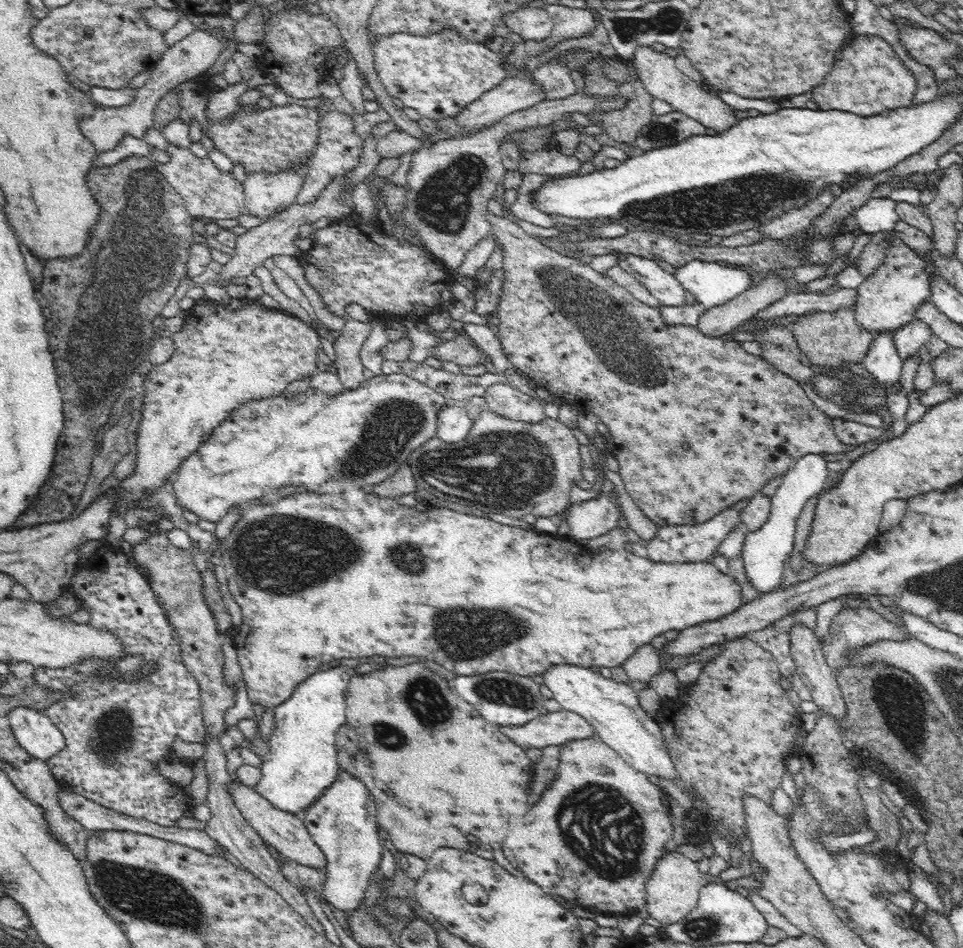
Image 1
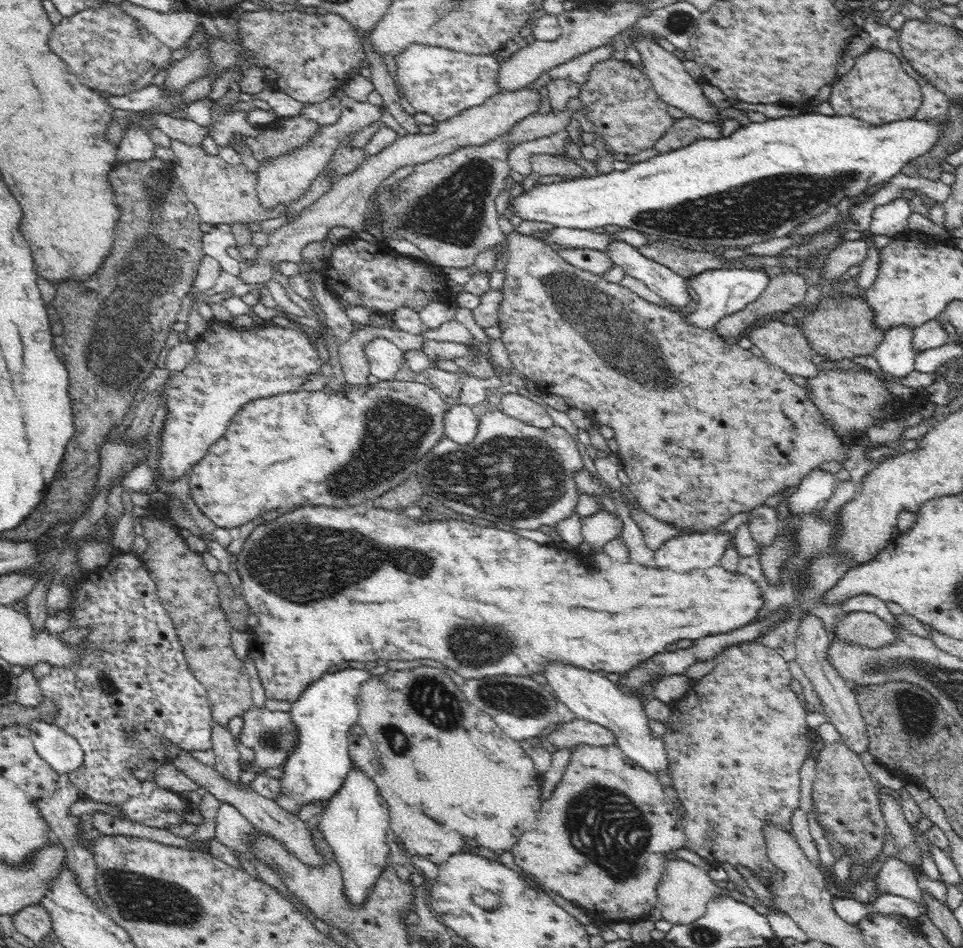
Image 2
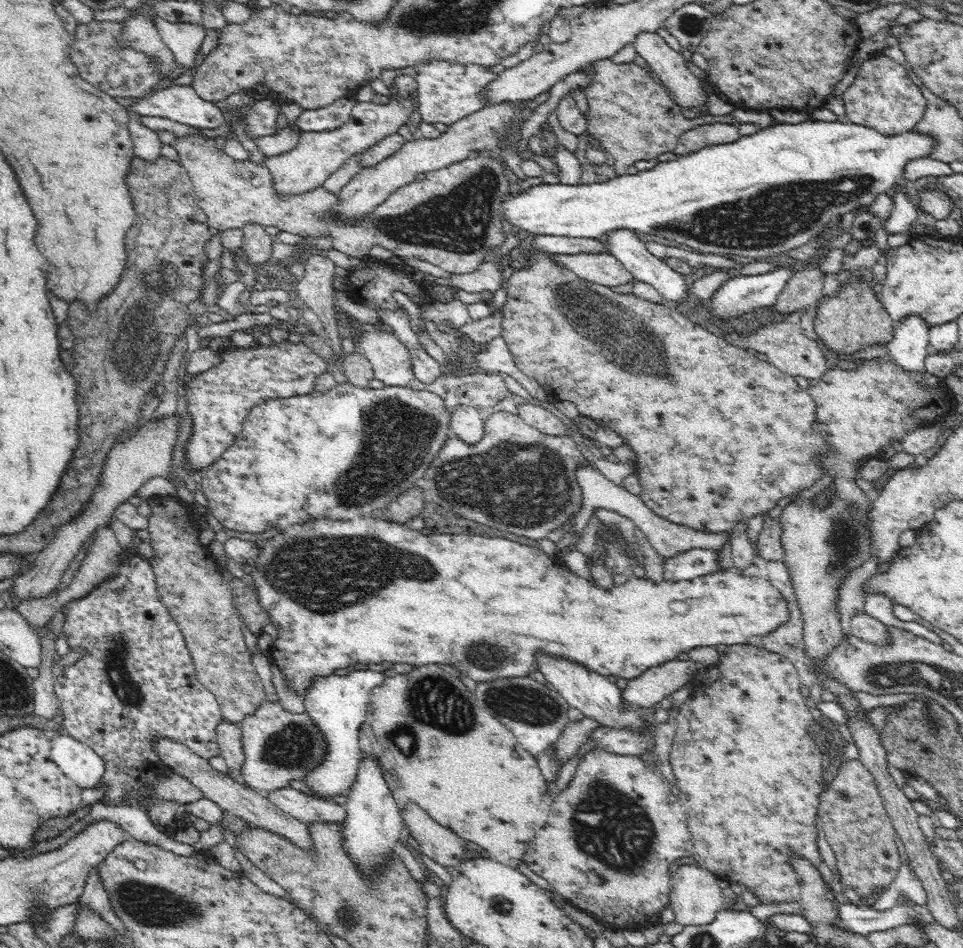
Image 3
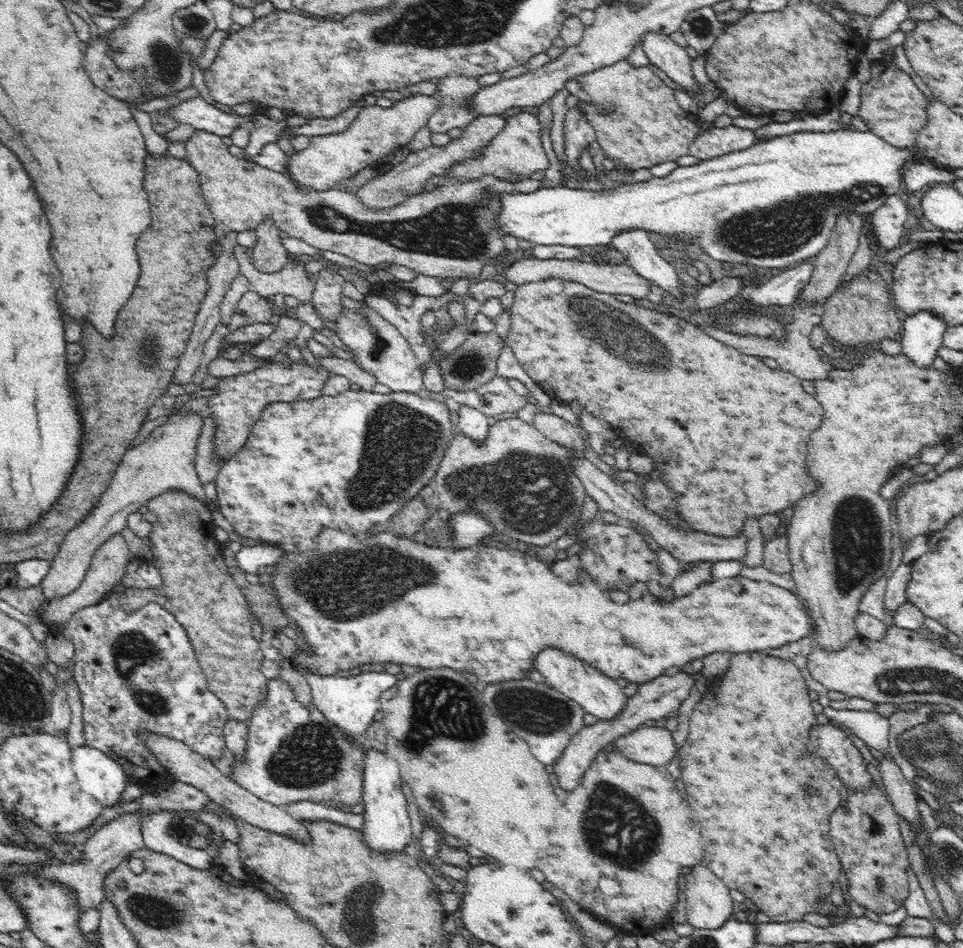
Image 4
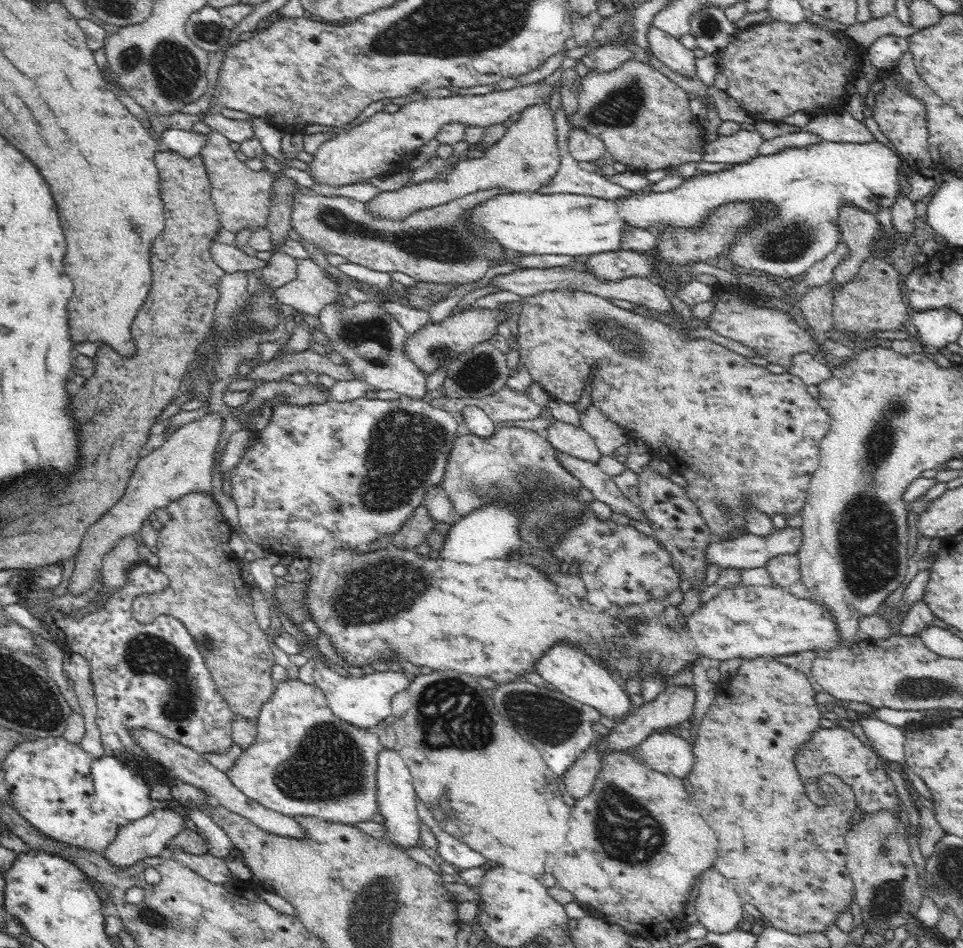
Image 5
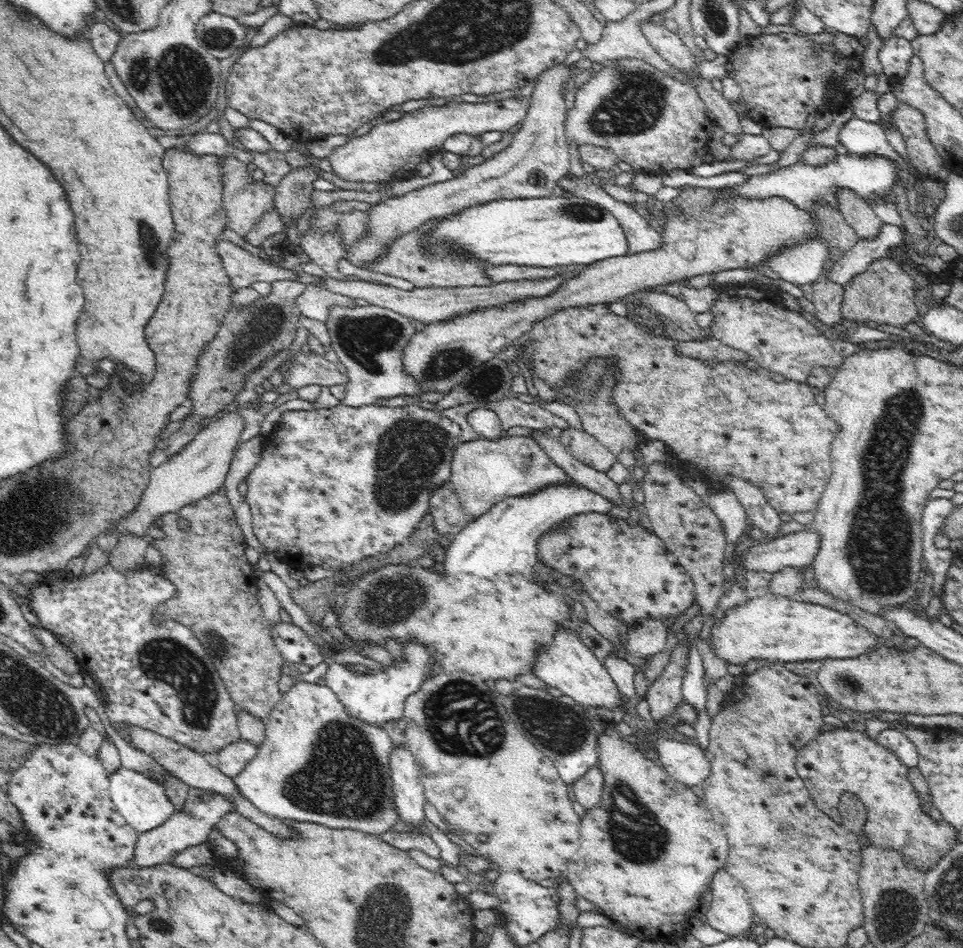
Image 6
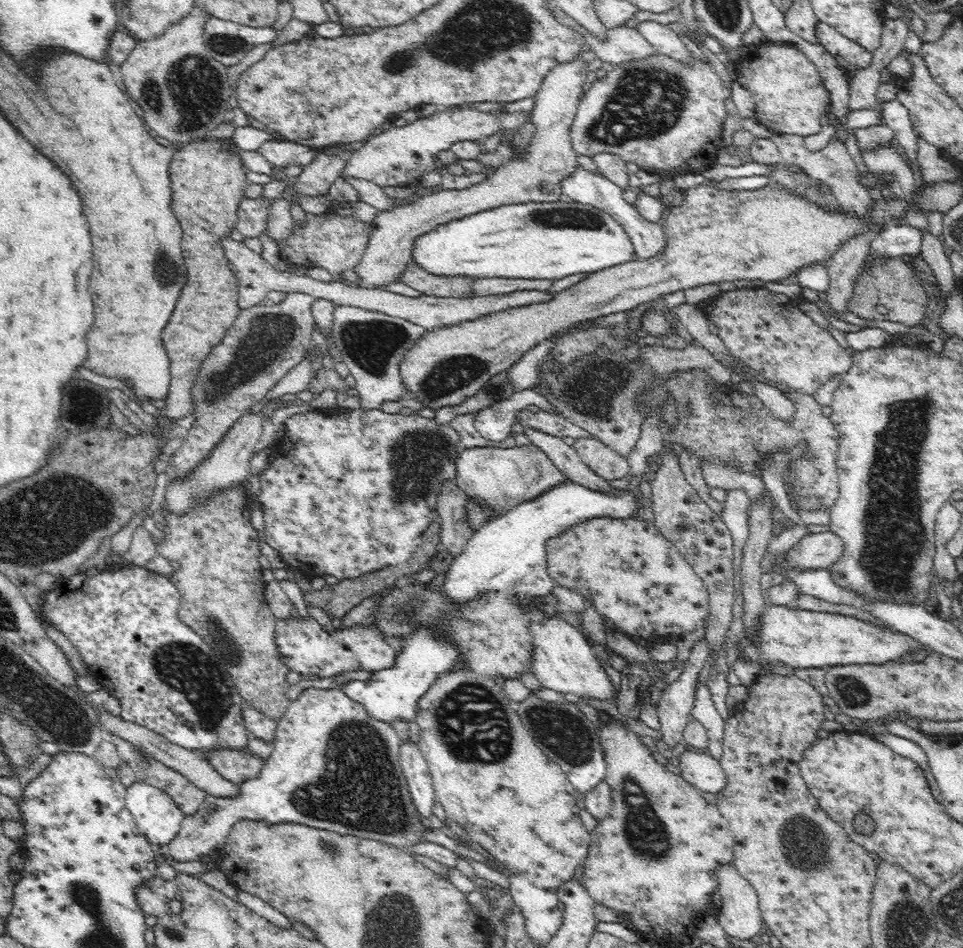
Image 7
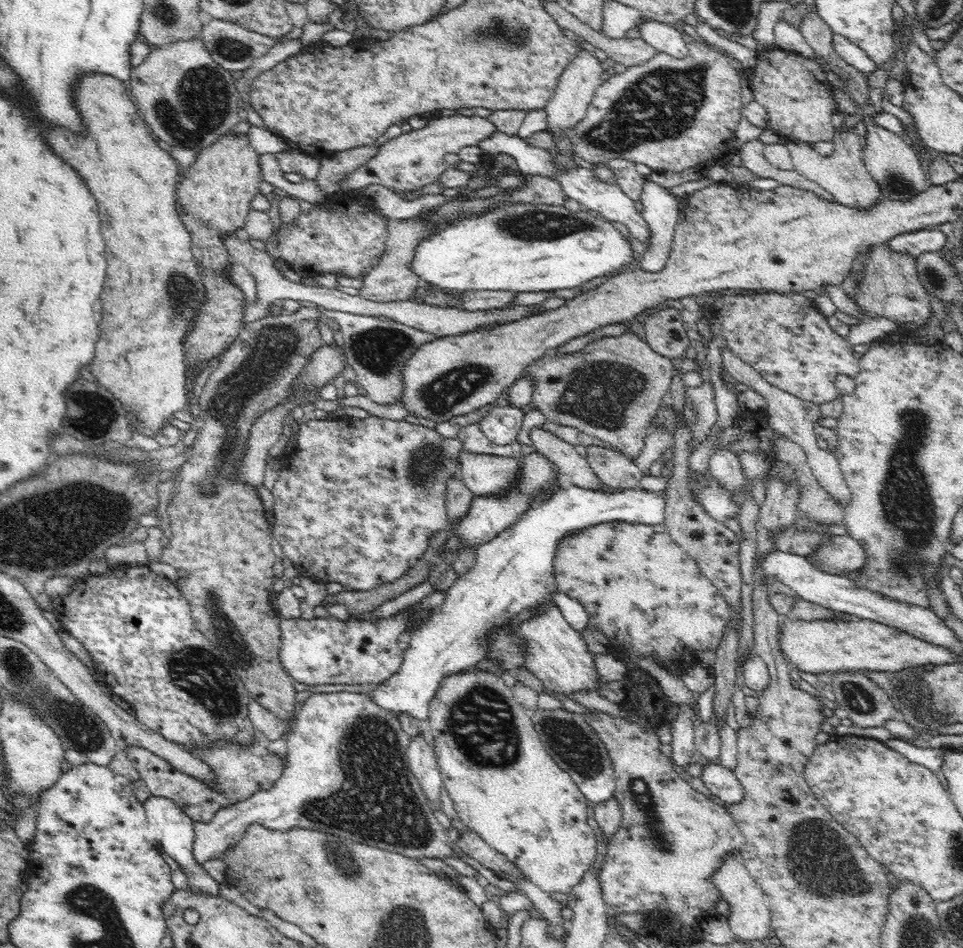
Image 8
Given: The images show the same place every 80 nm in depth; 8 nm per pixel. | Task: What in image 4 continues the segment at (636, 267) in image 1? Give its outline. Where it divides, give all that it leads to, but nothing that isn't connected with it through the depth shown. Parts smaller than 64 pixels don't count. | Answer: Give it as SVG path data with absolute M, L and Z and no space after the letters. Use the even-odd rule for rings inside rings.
M640 229L622 231L611 240L611 246L622 253L629 266L646 281L652 282L652 285L664 289L676 298L682 295L676 269L658 253L648 232Z

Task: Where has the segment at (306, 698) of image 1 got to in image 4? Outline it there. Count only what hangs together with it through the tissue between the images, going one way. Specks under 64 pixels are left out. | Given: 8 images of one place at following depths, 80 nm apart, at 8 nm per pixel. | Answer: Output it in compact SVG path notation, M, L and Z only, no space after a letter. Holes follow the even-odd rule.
M304 669L303 675L310 684L312 704L347 736L362 744L368 726L382 715L381 694L395 687L401 680L401 674L378 674L374 670L368 670L358 676L343 673L328 676Z

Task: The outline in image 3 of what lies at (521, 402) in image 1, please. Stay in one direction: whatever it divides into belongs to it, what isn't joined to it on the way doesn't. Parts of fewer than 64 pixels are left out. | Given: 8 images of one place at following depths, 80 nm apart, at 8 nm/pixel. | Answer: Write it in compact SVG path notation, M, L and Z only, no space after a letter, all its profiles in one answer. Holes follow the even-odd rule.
M524 404L518 407L520 418L530 427L548 436L571 437L572 431L554 414L535 404Z

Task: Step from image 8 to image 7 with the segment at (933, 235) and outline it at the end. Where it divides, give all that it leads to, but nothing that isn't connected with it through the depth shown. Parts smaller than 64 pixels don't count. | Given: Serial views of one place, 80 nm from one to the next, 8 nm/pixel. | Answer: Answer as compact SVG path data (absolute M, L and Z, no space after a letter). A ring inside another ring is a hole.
M910 224L888 225L873 235L870 252L865 268L872 264L874 258L901 257L904 254L920 254L924 240L924 231Z

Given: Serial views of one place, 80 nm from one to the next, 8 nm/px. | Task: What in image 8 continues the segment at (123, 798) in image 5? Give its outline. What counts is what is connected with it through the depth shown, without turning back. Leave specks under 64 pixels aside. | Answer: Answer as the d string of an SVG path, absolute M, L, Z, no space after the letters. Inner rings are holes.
M152 798L144 804L146 816L148 817L148 831L155 836L161 844L161 850L176 867L187 876L189 887L199 889L199 892L211 893L213 896L222 896L220 882L216 881L210 873L206 872L198 862L193 851L195 847L194 824L192 820L170 800L164 798Z

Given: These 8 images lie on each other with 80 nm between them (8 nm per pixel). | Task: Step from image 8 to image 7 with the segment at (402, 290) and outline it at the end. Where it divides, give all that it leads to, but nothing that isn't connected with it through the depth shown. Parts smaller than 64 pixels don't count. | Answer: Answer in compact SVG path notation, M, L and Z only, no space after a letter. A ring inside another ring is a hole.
M576 58L558 65L544 77L544 82L540 85L542 90L536 95L534 110L530 113L531 120L536 126L536 134L530 145L525 148L527 159L510 160L505 166L490 172L488 181L469 189L444 189L417 197L413 203L393 211L378 211L372 224L374 230L369 245L355 268L359 278L358 288L385 290L386 285L390 283L404 283L400 272L408 268L408 262L413 258L415 240L424 233L432 232L438 225L510 203L559 201L563 193L562 180L580 166L569 128L577 113L577 106L586 93L584 88L588 84L587 78L591 72L589 63Z

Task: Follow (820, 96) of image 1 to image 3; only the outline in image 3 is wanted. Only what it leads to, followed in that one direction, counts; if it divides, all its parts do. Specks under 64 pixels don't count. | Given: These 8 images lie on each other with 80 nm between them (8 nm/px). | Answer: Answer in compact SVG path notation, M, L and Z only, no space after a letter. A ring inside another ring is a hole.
M886 55L867 59L862 64L854 84L844 92L844 100L846 118L856 121L856 124L876 129L876 132L886 136L914 131L924 119L927 105L927 99L922 93L922 88L916 86L915 78L910 77L901 64Z

